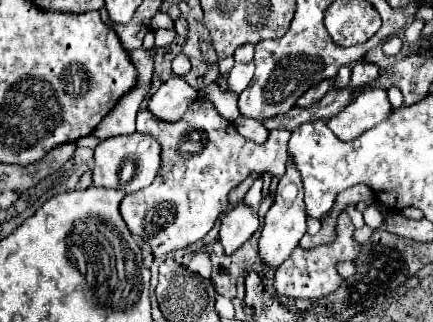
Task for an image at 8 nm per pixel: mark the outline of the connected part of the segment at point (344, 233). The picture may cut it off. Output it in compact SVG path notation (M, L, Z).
M340 214L336 220L336 232L334 232L334 242L316 246L312 250L294 250L290 260L286 260L278 270L276 270L276 280L274 288L278 294L288 296L288 298L306 298L306 300L320 300L332 292L336 292L342 284L344 278L338 274L336 264L338 262L358 262L362 254L362 244L356 242L354 238L354 226L346 214Z

